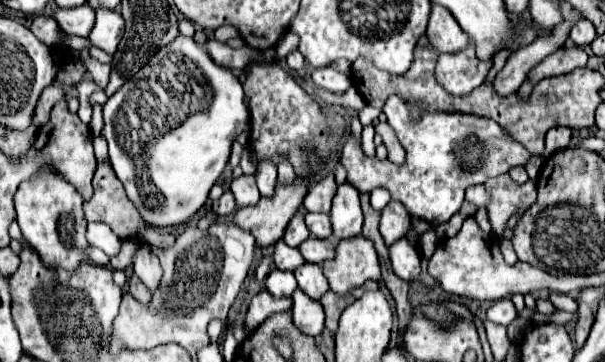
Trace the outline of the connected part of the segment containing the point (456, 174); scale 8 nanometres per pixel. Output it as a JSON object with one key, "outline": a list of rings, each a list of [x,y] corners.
{"outline":[[[392,95],[382,111],[386,113],[398,141],[406,149],[406,163],[394,165],[390,161],[366,157],[360,143],[350,135],[340,153],[340,163],[348,173],[348,183],[360,193],[386,187],[392,193],[392,199],[402,201],[410,215],[420,217],[434,227],[446,223],[454,213],[460,211],[464,191],[470,185],[478,185],[490,177],[508,173],[512,167],[524,165],[530,159],[526,149],[512,141],[504,129],[490,119],[462,113],[432,113],[424,115],[420,121],[412,121],[406,101],[398,95]]]}

